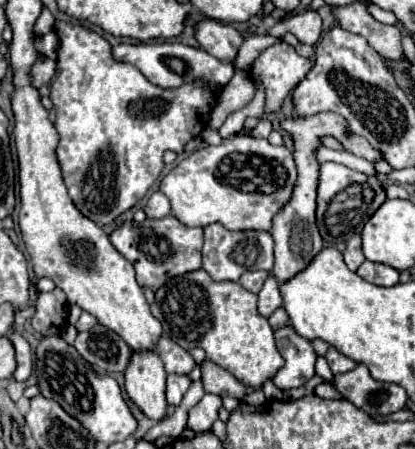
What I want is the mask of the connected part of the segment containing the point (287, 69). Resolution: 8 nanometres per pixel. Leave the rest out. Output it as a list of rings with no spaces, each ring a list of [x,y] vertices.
[[[288,43],[268,47],[252,65],[252,75],[258,75],[266,87],[266,113],[278,111],[284,97],[310,71],[312,63],[300,57]]]

